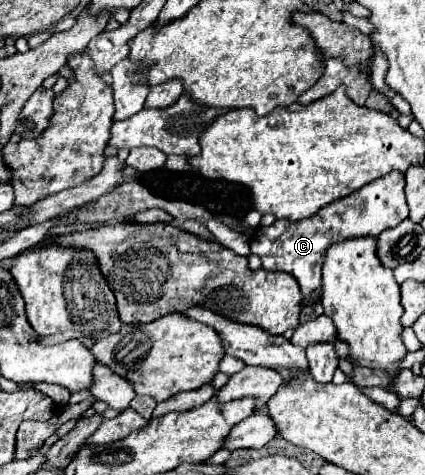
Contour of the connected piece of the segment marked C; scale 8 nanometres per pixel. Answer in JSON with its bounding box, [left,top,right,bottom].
[251,171,409,305]

